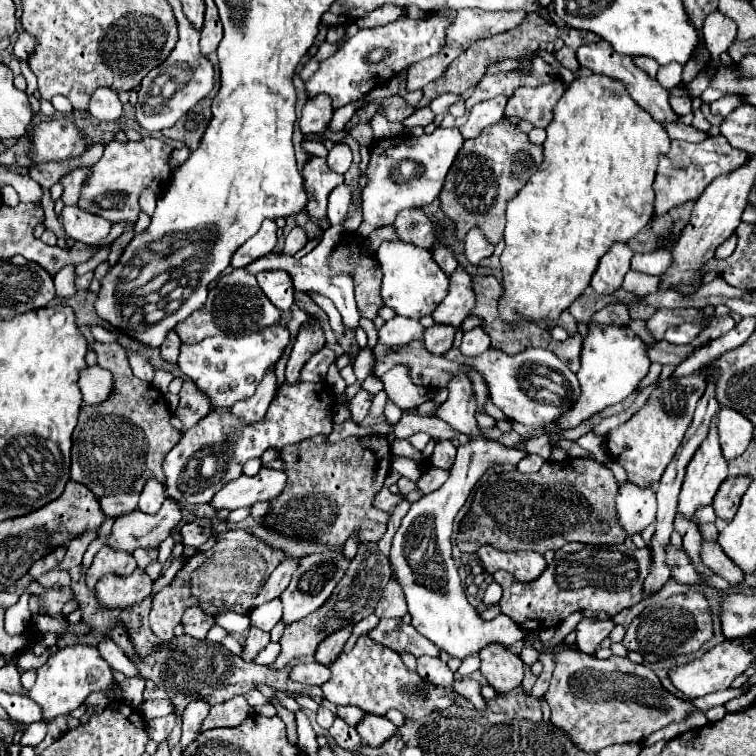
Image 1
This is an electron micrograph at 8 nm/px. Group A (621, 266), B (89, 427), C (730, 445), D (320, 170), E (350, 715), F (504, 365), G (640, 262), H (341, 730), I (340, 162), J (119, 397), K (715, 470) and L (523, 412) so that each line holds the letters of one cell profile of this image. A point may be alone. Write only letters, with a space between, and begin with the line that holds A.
A
B J
C
D
E
F L
G
H
I
K

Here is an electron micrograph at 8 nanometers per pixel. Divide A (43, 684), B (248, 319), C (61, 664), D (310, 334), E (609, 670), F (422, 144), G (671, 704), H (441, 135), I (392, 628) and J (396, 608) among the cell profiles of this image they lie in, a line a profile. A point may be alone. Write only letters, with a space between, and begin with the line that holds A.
A C
B
D
E G
F H
I
J

